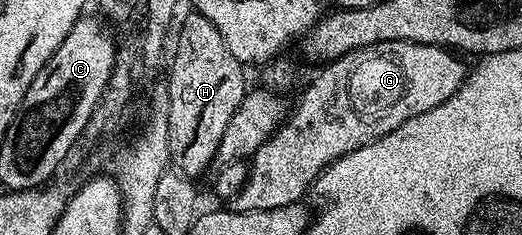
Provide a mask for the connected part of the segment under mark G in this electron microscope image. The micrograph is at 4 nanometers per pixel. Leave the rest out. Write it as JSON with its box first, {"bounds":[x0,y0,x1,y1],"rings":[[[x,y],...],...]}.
{"bounds":[231,42,467,212],"rings":[[[380,42],[374,46],[367,48],[359,48],[347,52],[342,58],[322,65],[321,70],[309,82],[309,87],[301,94],[301,99],[297,102],[297,107],[292,107],[291,113],[286,117],[284,123],[279,129],[273,133],[270,138],[256,150],[251,159],[249,166],[249,178],[243,184],[240,192],[231,200],[232,209],[239,212],[251,212],[252,210],[270,210],[271,208],[283,208],[284,206],[292,206],[300,203],[301,198],[306,193],[310,193],[311,187],[317,181],[317,177],[323,173],[326,168],[335,160],[339,160],[345,154],[353,155],[359,148],[363,148],[367,144],[371,144],[375,140],[379,140],[383,136],[397,132],[401,125],[412,118],[420,118],[428,116],[431,108],[439,108],[439,104],[446,102],[451,96],[455,96],[457,89],[467,80],[467,66],[464,66],[457,58],[458,55],[452,49],[443,46],[428,46],[427,44],[419,44],[418,42]]]}

